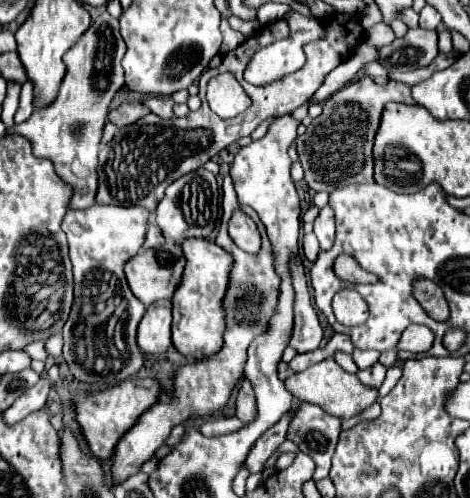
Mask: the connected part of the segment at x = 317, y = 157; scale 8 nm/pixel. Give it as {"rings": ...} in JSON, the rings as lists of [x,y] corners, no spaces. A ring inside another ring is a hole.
{"rings":[[[368,75],[356,77],[324,101],[322,115],[312,119],[312,123],[306,127],[306,133],[298,135],[296,139],[298,159],[304,167],[304,179],[314,191],[332,193],[334,189],[340,189],[344,185],[374,183],[372,145],[376,129],[380,125],[382,109],[390,101],[414,105],[414,99],[410,97],[410,87],[400,81],[378,85]]]}

